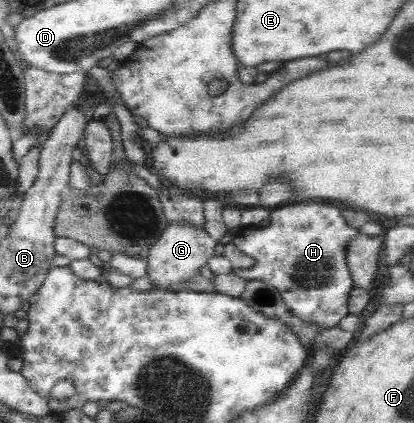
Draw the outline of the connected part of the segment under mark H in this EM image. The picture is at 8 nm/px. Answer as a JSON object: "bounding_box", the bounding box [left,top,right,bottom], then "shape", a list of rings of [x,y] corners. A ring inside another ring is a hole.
{"bounding_box":[230,205,360,329],"shape":[[[288,205],[270,215],[271,222],[254,230],[241,228],[233,236],[233,243],[246,255],[254,257],[256,263],[249,268],[232,267],[230,273],[246,280],[260,280],[275,287],[283,297],[292,315],[309,322],[315,327],[331,329],[349,315],[348,300],[354,289],[351,273],[347,264],[347,249],[351,241],[360,234],[359,230],[350,227],[342,217],[343,213],[336,207],[328,205]]]}

